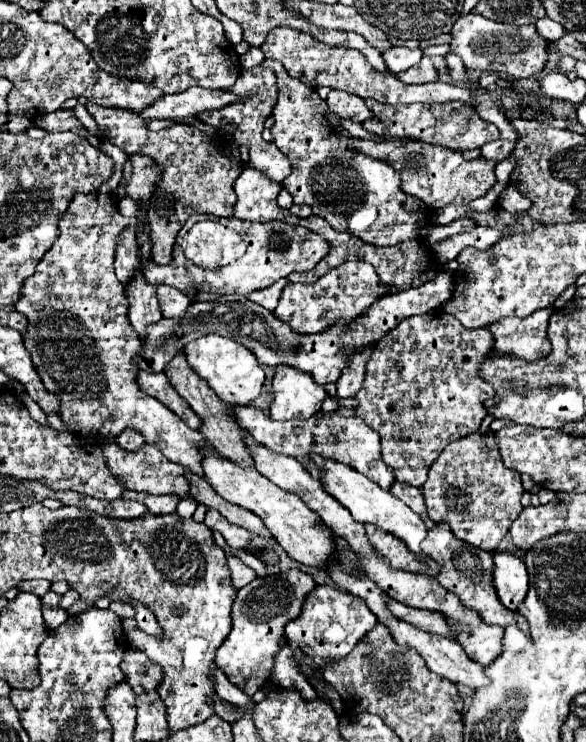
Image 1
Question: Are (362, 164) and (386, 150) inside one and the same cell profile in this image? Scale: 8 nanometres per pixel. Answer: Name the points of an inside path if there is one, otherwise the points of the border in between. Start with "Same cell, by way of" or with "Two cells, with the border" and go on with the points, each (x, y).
Two cells, with the border (352, 137), (348, 140), (346, 148), (389, 163), (401, 176), (401, 188)

